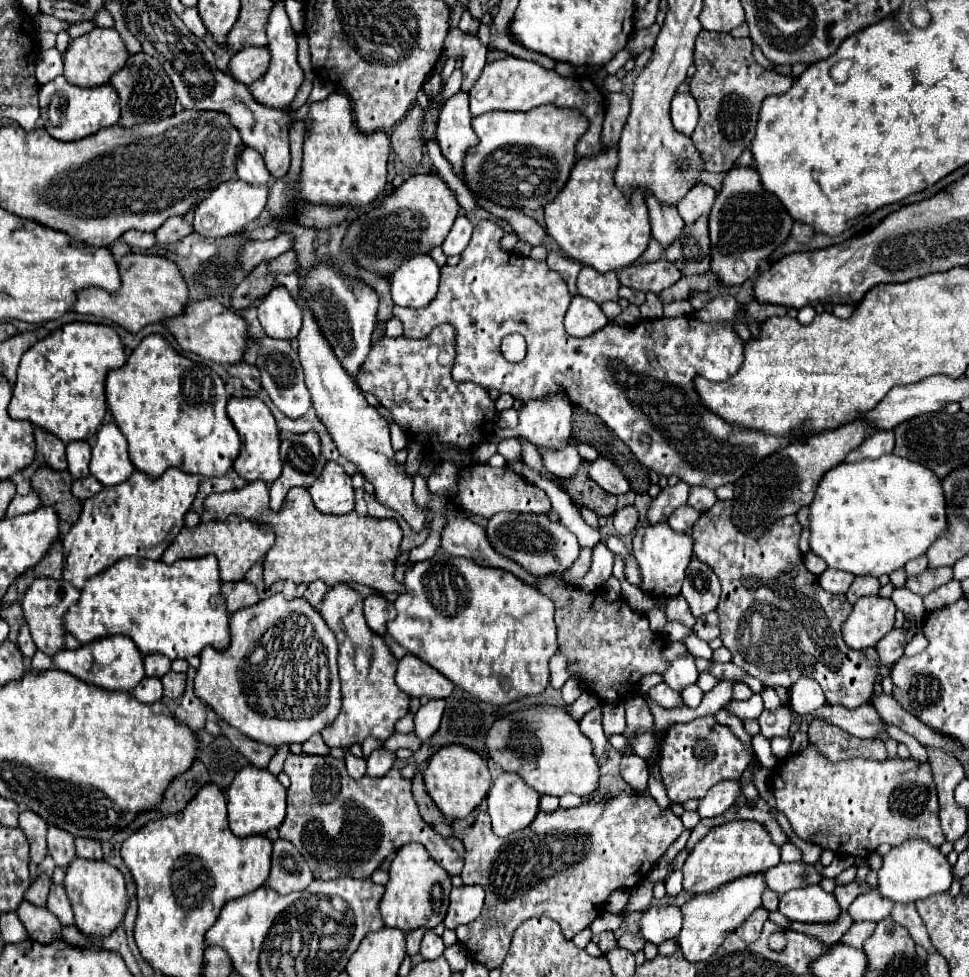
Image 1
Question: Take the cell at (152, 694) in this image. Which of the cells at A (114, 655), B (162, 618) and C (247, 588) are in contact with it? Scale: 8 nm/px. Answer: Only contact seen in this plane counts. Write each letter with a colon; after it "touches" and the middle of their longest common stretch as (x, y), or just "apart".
A: touches (138, 684)
B: apart
C: apart

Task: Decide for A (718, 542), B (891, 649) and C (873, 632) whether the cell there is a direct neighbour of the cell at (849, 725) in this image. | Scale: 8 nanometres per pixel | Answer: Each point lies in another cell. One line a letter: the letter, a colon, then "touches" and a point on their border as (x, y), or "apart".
A: touches (846, 706)
B: apart
C: apart

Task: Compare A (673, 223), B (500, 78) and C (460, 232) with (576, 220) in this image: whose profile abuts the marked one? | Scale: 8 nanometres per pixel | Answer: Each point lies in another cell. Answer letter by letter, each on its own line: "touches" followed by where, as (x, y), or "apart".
A: touches (648, 214)
B: touches (590, 156)
C: apart

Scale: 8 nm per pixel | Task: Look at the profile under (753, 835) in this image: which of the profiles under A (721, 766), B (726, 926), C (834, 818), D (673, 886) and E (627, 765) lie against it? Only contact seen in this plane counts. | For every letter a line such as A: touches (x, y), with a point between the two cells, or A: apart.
A: apart
B: touches (728, 882)
C: apart
D: touches (682, 879)
E: apart

